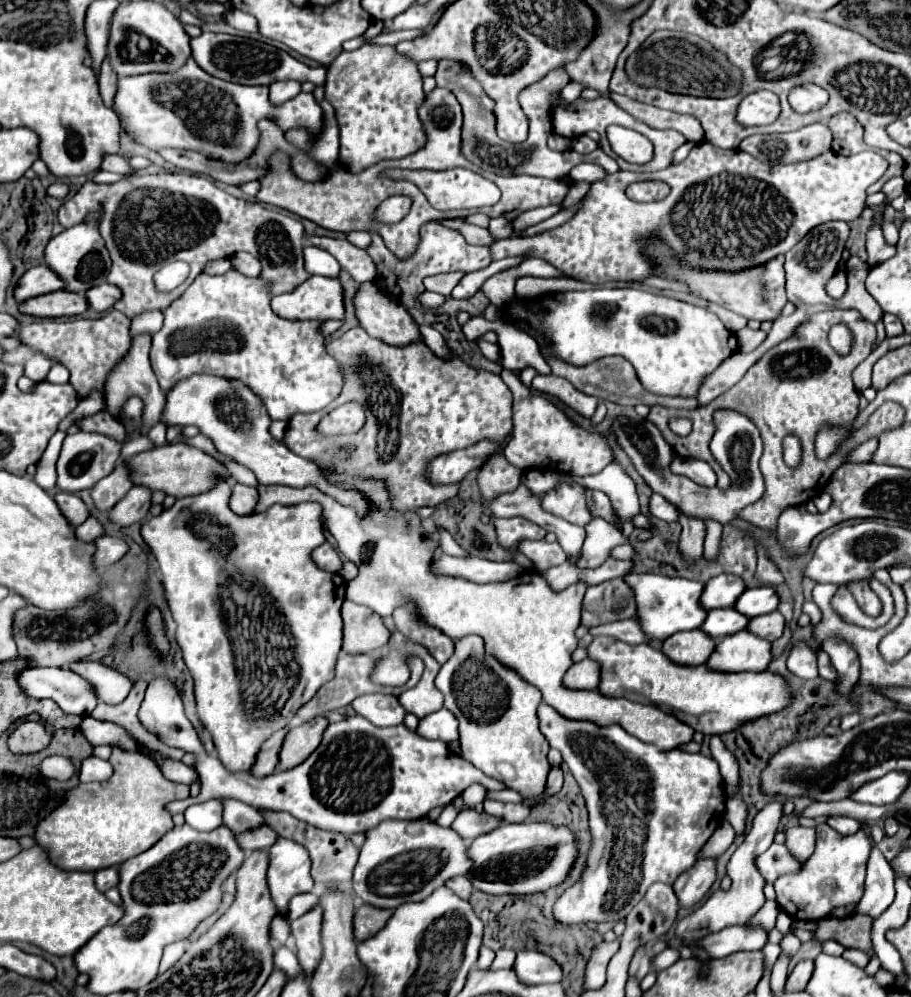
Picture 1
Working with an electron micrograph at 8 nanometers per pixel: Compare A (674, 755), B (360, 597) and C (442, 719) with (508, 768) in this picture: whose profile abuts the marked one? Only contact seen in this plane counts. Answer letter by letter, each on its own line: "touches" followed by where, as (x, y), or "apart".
A: touches (539, 726)
B: touches (502, 664)
C: touches (456, 718)

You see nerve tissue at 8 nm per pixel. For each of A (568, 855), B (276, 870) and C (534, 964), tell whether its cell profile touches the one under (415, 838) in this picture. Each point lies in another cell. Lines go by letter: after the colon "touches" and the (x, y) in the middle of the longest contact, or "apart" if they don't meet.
A: touches (470, 858)
B: apart
C: apart

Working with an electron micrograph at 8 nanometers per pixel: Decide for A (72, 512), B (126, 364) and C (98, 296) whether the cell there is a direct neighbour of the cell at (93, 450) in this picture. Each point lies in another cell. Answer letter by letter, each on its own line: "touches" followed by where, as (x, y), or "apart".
A: touches (66, 491)
B: apart
C: apart

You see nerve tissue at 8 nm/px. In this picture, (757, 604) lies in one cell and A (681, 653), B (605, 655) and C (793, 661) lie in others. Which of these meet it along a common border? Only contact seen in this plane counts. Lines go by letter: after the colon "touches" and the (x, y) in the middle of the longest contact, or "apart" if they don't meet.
A: apart
B: apart
C: apart

